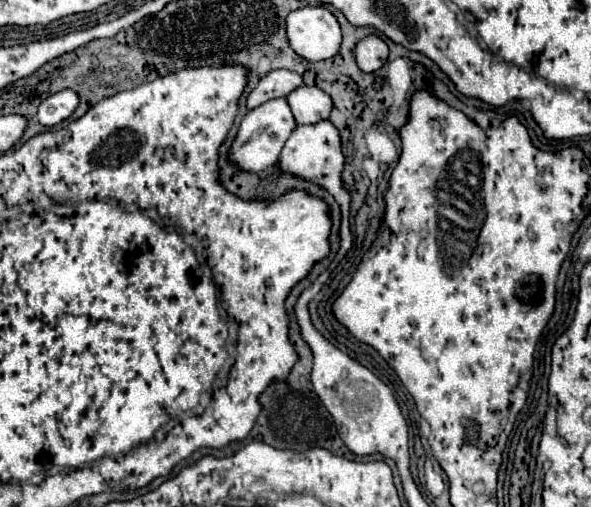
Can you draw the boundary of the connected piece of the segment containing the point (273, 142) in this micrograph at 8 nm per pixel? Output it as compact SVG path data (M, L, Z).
M271 99L255 109L251 109L243 117L239 131L233 139L233 145L229 149L229 163L247 173L259 173L259 171L275 165L293 127L295 127L295 119L293 119L293 113L285 99Z

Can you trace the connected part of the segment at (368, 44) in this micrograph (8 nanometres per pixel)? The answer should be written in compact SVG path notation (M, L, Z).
M367 35L355 47L357 65L365 73L373 73L379 67L383 67L383 63L387 61L387 55L389 55L387 43L381 37L377 37L377 35Z

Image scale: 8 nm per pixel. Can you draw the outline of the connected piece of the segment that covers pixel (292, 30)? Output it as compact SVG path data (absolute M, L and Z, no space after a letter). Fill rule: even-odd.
M323 5L303 7L287 15L287 39L291 49L307 61L323 61L337 55L341 27Z

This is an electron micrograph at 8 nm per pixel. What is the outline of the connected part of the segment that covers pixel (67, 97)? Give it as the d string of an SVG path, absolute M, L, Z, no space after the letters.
M75 91L53 93L39 107L39 113L37 113L39 123L45 127L53 127L53 125L65 121L75 111L77 105L79 105L79 97Z

